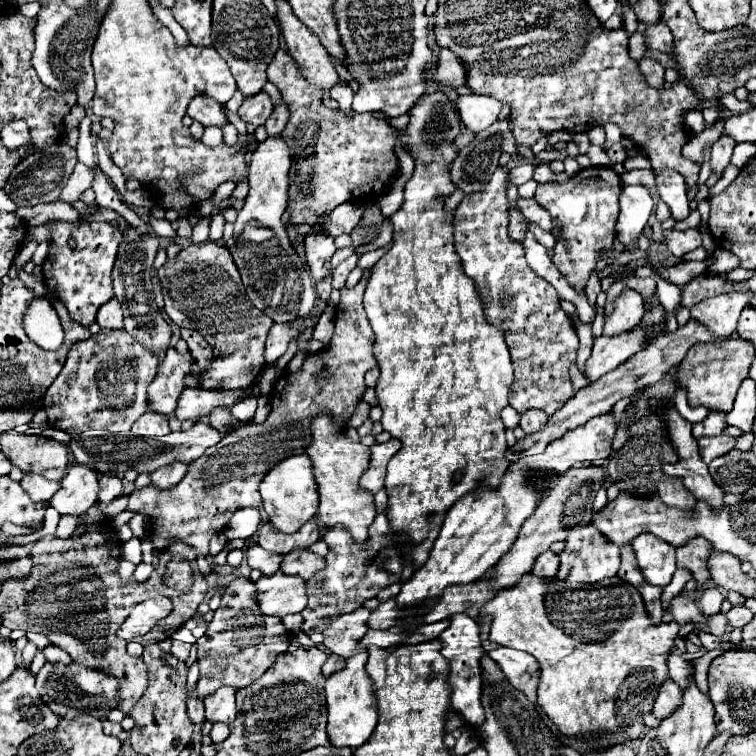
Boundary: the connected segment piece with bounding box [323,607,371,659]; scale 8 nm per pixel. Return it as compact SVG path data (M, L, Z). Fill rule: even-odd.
M359 607L355 613L343 615L337 621L333 621L325 631L325 641L323 645L329 647L333 653L337 653L339 657L351 657L355 655L357 649L357 641L367 633L369 625L367 625L367 617L371 615L371 609L367 607Z

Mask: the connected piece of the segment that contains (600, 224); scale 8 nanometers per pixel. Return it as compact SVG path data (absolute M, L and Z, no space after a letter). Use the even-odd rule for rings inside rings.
M587 167L575 173L567 183L543 183L537 187L535 199L551 213L553 235L557 239L553 249L553 263L567 277L575 289L583 289L599 253L611 249L615 241L615 221L619 213L621 179L611 167Z

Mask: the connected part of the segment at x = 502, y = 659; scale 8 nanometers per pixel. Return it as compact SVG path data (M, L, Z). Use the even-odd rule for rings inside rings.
M497 647L487 653L499 669L503 669L503 675L511 681L515 689L527 695L531 703L537 701L535 689L537 689L537 677L539 677L539 665L537 661L525 653L525 651L515 651L509 647Z

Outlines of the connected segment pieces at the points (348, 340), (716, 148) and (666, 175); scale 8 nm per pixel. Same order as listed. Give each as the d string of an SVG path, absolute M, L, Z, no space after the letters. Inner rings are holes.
M369 271L363 273L361 281L353 289L341 291L341 301L335 309L335 335L323 357L309 355L299 371L283 373L277 379L273 387L273 393L277 395L265 423L257 425L251 421L233 429L225 441L215 447L213 455L195 459L189 465L183 481L179 481L179 485L173 489L161 491L149 485L129 495L127 509L149 519L149 541L157 549L167 547L167 541L175 539L197 549L197 553L207 555L211 537L225 529L237 509L263 507L257 487L265 473L281 459L303 455L307 451L307 445L311 443L311 421L315 415L329 413L333 425L347 425L365 393L363 375L377 365L373 355L375 335L363 309L363 291L367 279ZM323 369L327 369L329 375L325 379L317 379L317 373Z
M721 135L719 141L713 145L711 149L711 171L721 175L725 171L725 167L729 165L731 161L731 153L733 153L733 147L735 147L735 141L731 137L725 137Z
M661 169L655 175L655 183L657 183L655 189L657 189L659 197L671 209L671 217L675 221L683 221L691 209L689 209L689 201L687 201L687 185L685 185L681 173Z

